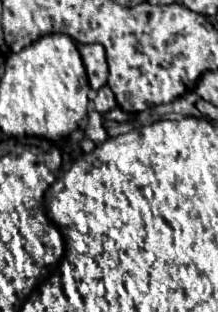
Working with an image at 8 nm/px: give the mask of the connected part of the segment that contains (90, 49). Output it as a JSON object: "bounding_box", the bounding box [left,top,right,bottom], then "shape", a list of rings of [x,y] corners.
{"bounding_box":[79,45,109,91],"shape":[[[79,45],[79,53],[81,53],[85,69],[87,69],[89,85],[95,91],[99,91],[107,83],[107,77],[109,77],[105,49],[101,45]]]}

